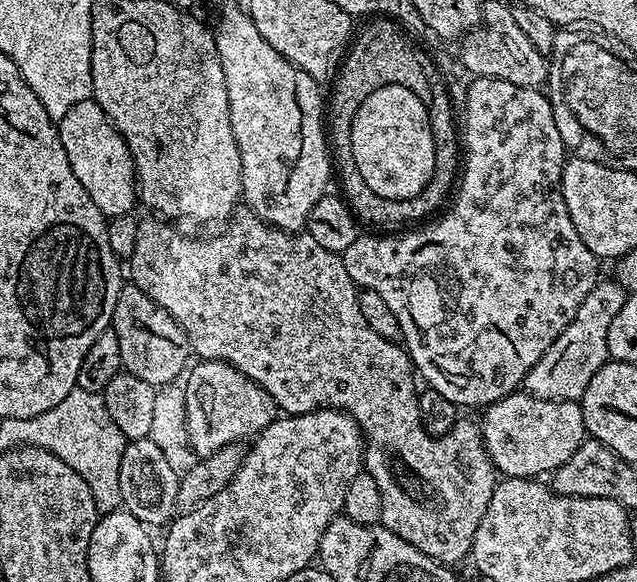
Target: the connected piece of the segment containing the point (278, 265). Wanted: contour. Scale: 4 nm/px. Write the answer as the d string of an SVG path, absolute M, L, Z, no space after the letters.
M239 213L234 216L222 228L224 229L220 235L215 235L212 239L190 239L187 235L182 235L178 231L180 228L176 226L174 222L164 221L159 217L147 217L151 219L143 219L140 222L139 228L137 229L137 246L133 249L133 257L129 260L129 267L131 267L131 275L129 271L130 282L134 283L136 287L141 288L145 294L150 297L153 301L157 301L157 305L161 305L161 309L165 309L171 316L173 316L176 321L181 325L181 329L187 335L187 342L189 344L190 350L195 351L199 354L198 358L200 360L204 359L216 359L217 361L225 361L229 365L236 367L241 373L245 373L245 377L252 379L258 387L265 389L265 393L269 393L269 397L279 406L280 412L286 413L288 415L304 415L310 411L321 411L324 409L330 409L332 411L343 411L349 417L353 417L353 421L358 425L360 433L363 434L363 466L362 470L367 471L372 477L373 481L377 481L377 489L381 489L381 523L382 526L387 527L393 533L397 533L397 537L401 537L405 541L409 541L409 545L413 545L413 549L421 549L421 553L425 553L429 557L433 557L437 562L444 565L456 565L464 558L465 560L470 556L471 546L473 545L473 537L477 533L477 525L481 525L481 517L485 517L485 509L489 509L489 501L493 497L495 492L495 484L497 482L497 472L493 461L489 457L487 452L487 446L483 440L483 429L478 422L475 423L471 419L465 419L465 417L459 417L456 423L453 425L451 431L445 433L439 438L435 438L430 435L422 427L421 413L418 411L418 399L419 391L415 383L417 384L417 372L414 363L411 362L410 355L407 354L406 350L398 342L386 339L385 337L379 336L377 332L373 329L369 329L369 324L366 323L365 317L361 317L361 309L359 308L359 296L357 294L357 288L354 283L351 282L349 273L345 273L345 265L343 264L342 254L330 251L329 249L324 249L322 245L317 245L317 241L313 241L313 237L309 237L306 233L292 233L290 231L282 231L280 227L271 227L268 223L264 223L263 220L259 219L255 215L250 213Z

